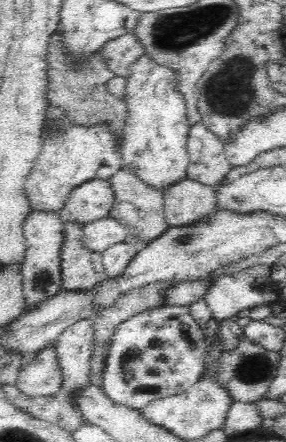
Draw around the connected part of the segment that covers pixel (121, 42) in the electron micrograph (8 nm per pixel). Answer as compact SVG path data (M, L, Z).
M131 32L107 41L101 52L109 70L115 73L115 76L128 78L131 75L131 63L141 57L145 48L141 46L137 34Z

